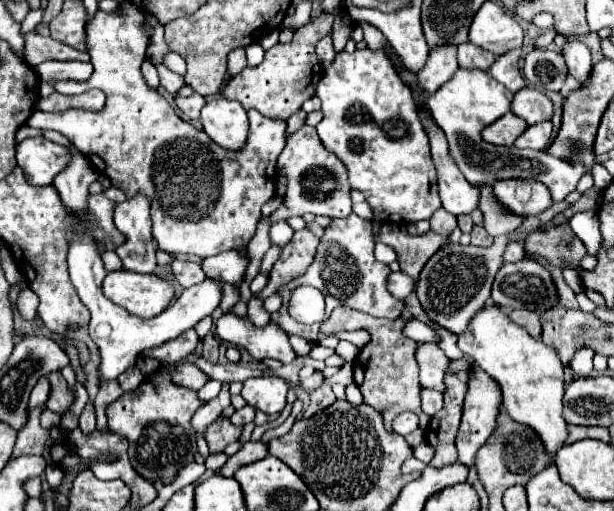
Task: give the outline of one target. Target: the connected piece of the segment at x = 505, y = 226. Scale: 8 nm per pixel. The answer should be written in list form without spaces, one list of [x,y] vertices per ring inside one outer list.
[[[492,186],[480,188],[480,206],[478,208],[484,212],[484,228],[492,238],[514,232],[524,222],[524,218],[512,218],[512,214],[504,214],[504,210],[500,210],[500,206],[496,206],[496,198],[492,198]]]

